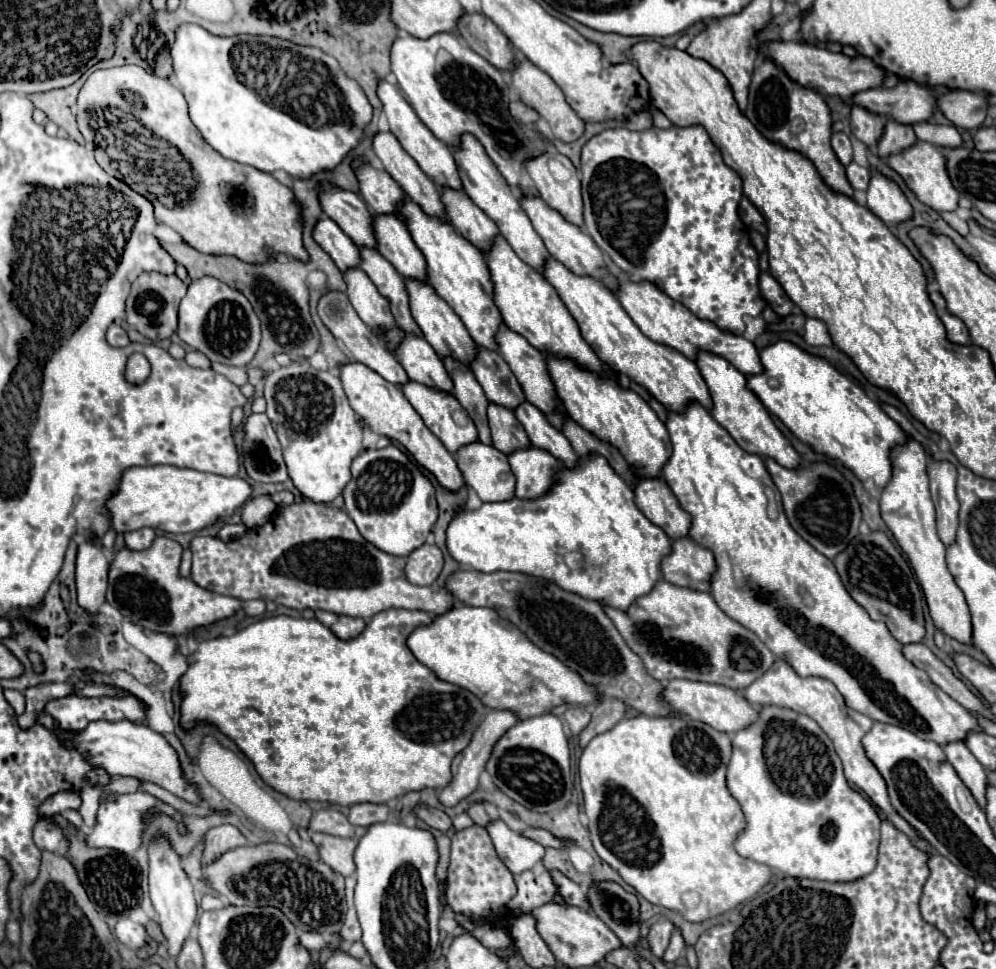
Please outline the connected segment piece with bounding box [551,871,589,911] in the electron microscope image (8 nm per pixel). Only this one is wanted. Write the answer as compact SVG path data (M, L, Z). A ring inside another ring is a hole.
M551 871L551 875L553 875L555 885L559 887L559 893L563 895L563 899L565 899L567 905L575 905L575 907L581 907L581 909L589 911L589 901L587 901L587 895L585 895L583 887L579 887L577 883L573 883L571 879L567 879L559 871Z

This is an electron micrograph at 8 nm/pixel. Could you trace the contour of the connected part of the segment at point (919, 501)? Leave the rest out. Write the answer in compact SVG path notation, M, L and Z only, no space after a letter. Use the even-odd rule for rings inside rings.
M909 439L907 445L895 447L891 451L891 457L893 457L893 477L881 493L883 521L887 523L889 531L893 533L903 553L909 557L909 563L919 579L935 627L941 633L949 635L951 639L963 645L971 645L973 627L971 627L969 609L965 605L965 597L961 589L957 587L953 575L945 565L945 545L937 537L937 529L935 529L935 507L929 495L927 455L923 451L923 445Z

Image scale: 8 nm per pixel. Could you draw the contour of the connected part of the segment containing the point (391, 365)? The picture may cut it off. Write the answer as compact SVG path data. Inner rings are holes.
M329 291L321 297L319 301L319 317L325 323L325 327L335 335L335 339L339 339L345 347L345 351L349 353L349 357L357 363L363 363L365 367L369 367L371 371L375 371L377 375L381 375L385 381L393 383L393 385L405 385L409 383L409 377L405 373L405 369L401 369L401 363L397 361L397 357L393 353L389 353L383 345L381 339L357 317L353 305L349 305L349 299L345 293L337 293L337 291Z

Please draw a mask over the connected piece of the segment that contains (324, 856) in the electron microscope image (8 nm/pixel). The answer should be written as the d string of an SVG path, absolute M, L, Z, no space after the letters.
M311 833L311 839L319 847L321 861L325 861L333 871L341 873L343 877L355 873L355 863L353 863L353 851L357 847L355 839L335 837L327 833Z

